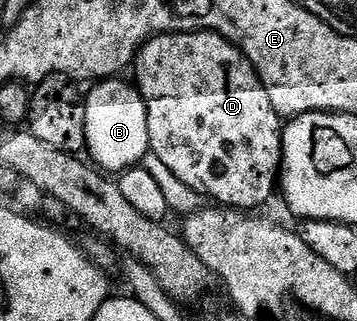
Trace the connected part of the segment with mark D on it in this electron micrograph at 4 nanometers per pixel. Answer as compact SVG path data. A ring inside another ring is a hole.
M175 31L164 35L155 35L146 40L138 49L132 64L133 82L136 84L142 100L146 106L148 119L149 152L160 157L165 165L184 183L188 188L197 191L207 200L221 205L226 209L237 209L243 213L253 212L253 207L269 201L276 195L276 184L280 179L280 166L282 164L282 128L284 120L282 116L272 109L272 101L268 101L268 93L260 81L260 77L254 71L246 56L239 47L227 41L222 35L214 31Z

